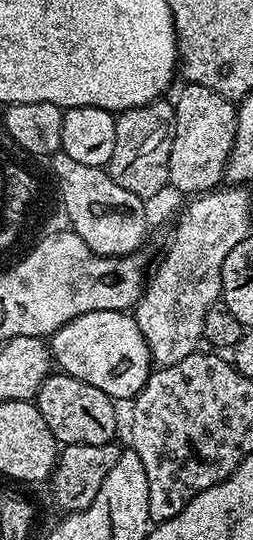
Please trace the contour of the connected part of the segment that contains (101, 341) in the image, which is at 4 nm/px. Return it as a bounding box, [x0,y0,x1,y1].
[50,309,154,399]

